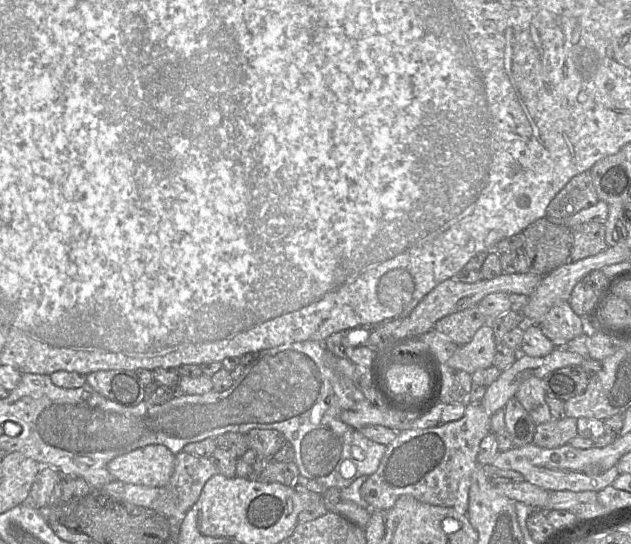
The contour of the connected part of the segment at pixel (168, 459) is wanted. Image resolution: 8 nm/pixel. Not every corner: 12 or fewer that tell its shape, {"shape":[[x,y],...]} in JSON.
{"shape":[[147,445],[112,459],[114,480],[165,486],[175,455]]}

